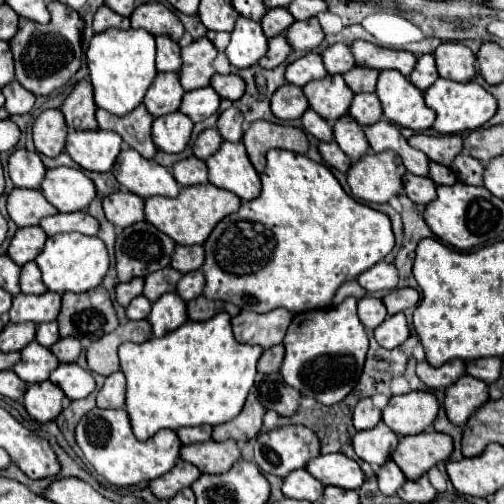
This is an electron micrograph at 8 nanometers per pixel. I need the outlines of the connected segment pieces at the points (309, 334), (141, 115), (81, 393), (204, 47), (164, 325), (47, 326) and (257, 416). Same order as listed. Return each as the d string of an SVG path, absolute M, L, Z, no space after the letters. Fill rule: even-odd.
M347 296L339 306L295 314L283 346L285 360L281 376L289 386L325 406L341 402L359 380L369 348L365 326L357 318L357 298Z
M139 104L125 116L111 116L111 112L97 110L97 124L101 130L115 130L133 150L143 154L145 158L153 158L157 148L151 140L151 124L153 116L147 112L145 104Z
M59 364L49 378L55 386L59 384L59 388L63 390L63 394L69 400L81 400L85 396L89 396L95 390L95 380L93 376L79 368L77 364Z
M197 38L189 46L181 48L183 66L179 70L179 82L185 90L195 90L209 86L211 76L215 74L213 60L217 56L215 46L209 38Z
M173 292L163 294L157 302L153 302L147 320L151 322L155 336L165 336L167 332L187 322L185 302L179 300L179 296L175 296Z
M43 322L37 326L37 336L35 340L47 348L51 348L51 344L55 344L55 340L59 340L59 330L57 330L57 322Z
M249 394L247 402L245 402L245 406L237 418L213 428L213 440L215 442L223 442L229 438L253 440L261 432L263 414L265 414L265 408L259 404L259 400L255 400L253 394Z

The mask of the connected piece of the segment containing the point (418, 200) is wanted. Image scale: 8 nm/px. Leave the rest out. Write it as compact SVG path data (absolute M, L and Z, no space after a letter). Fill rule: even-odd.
M405 172L403 176L403 190L405 194L415 202L415 204L429 204L431 200L435 200L437 196L437 186L431 178L423 178L423 176L415 176L411 172Z

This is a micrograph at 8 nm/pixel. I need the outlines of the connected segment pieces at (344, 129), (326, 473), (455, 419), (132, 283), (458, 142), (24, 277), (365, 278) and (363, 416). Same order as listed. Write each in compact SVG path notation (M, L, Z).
M341 116L335 124L333 124L333 138L339 144L339 148L355 162L359 158L363 158L369 150L367 138L363 128L349 116Z
M323 454L307 462L307 472L323 486L339 486L357 490L363 484L363 472L359 464L345 454Z
M465 374L445 390L443 406L447 418L453 424L463 426L469 420L471 412L475 412L475 408L481 406L485 400L489 400L487 384L483 380L475 380L473 376Z
M135 278L135 280L129 280L129 282L117 284L117 288L115 288L115 300L121 306L127 306L141 292L143 292L143 278Z
M413 134L409 138L409 144L429 156L429 160L449 166L451 160L463 150L463 140L457 134L449 136L425 136L425 134Z
M27 262L27 264L21 266L19 286L21 286L23 294L43 294L43 292L47 292L45 284L41 282L41 272L39 272L35 262Z
M379 262L373 268L369 268L367 272L359 274L357 282L367 290L367 292L377 292L377 290L391 290L397 286L399 276L395 272L393 264L387 262Z
M369 398L359 400L359 404L353 410L353 426L357 430L369 430L369 428L377 426L379 420L381 420L381 410L375 408Z

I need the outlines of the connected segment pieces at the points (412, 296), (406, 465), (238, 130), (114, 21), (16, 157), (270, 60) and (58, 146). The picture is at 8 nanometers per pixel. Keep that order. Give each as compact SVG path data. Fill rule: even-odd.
M397 288L383 298L383 304L387 306L389 314L397 314L407 308L413 308L417 302L419 302L419 292L413 288Z
M421 432L399 440L391 460L409 480L417 480L437 462L445 462L453 452L453 440L441 432Z
M229 108L229 110L223 110L219 114L219 120L217 120L217 130L219 134L223 136L223 140L229 140L229 142L241 142L243 138L243 114L237 110L237 108Z
M105 4L95 12L93 16L93 30L95 32L103 32L107 28L121 28L127 30L129 28L129 18L119 16L117 12L111 12L111 8L107 8Z
M21 148L9 156L9 176L17 188L39 188L45 176L45 166L37 152Z
M285 34L273 36L273 38L269 38L267 54L259 60L259 66L261 66L261 68L275 68L275 66L279 66L281 62L285 62L285 58L289 56L289 52L291 52L291 46L287 44Z
M43 110L33 122L33 144L39 154L57 156L65 150L67 126L59 110Z

